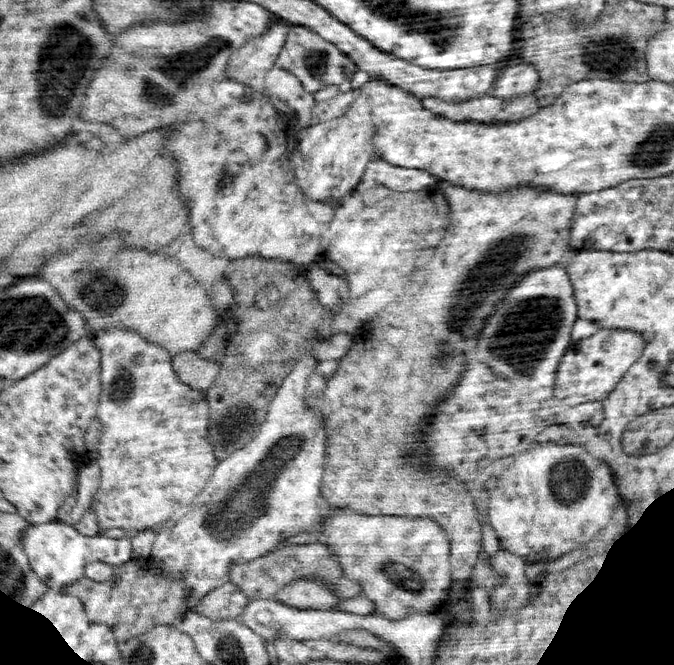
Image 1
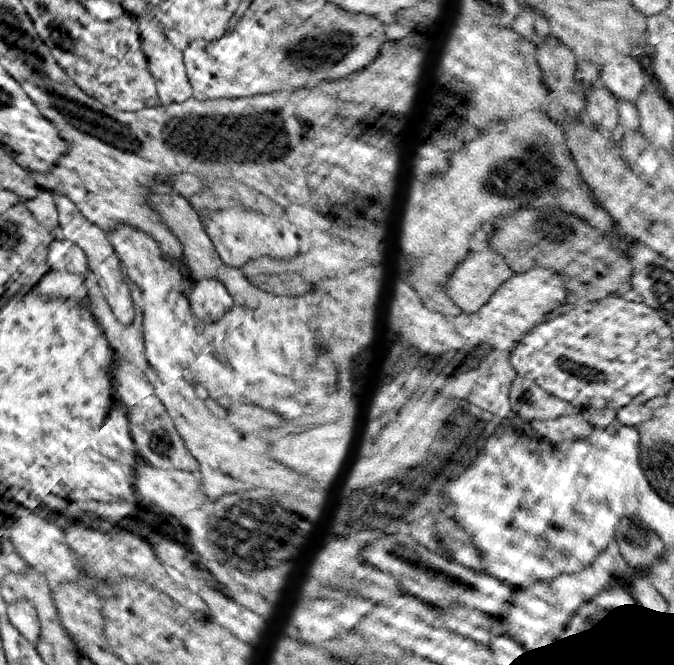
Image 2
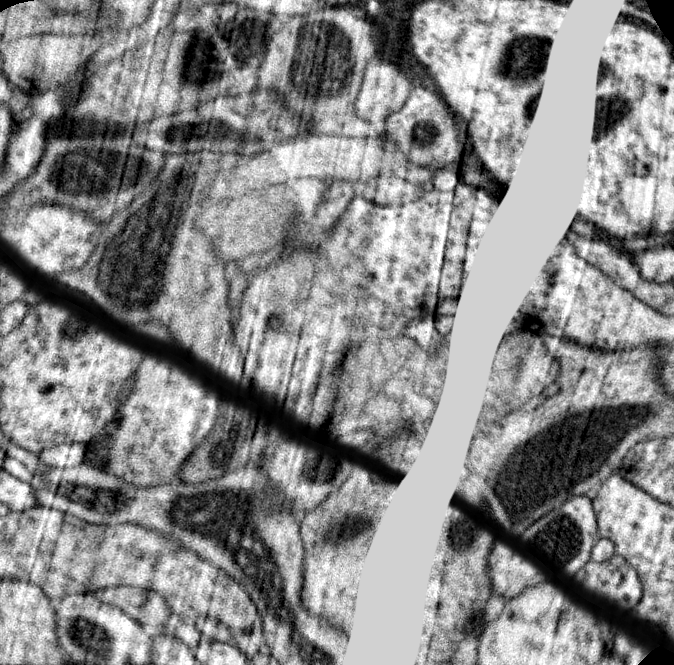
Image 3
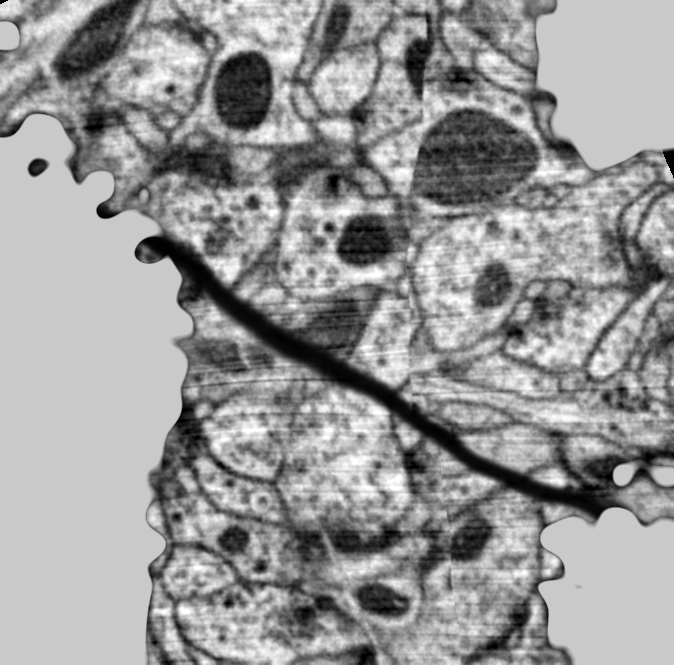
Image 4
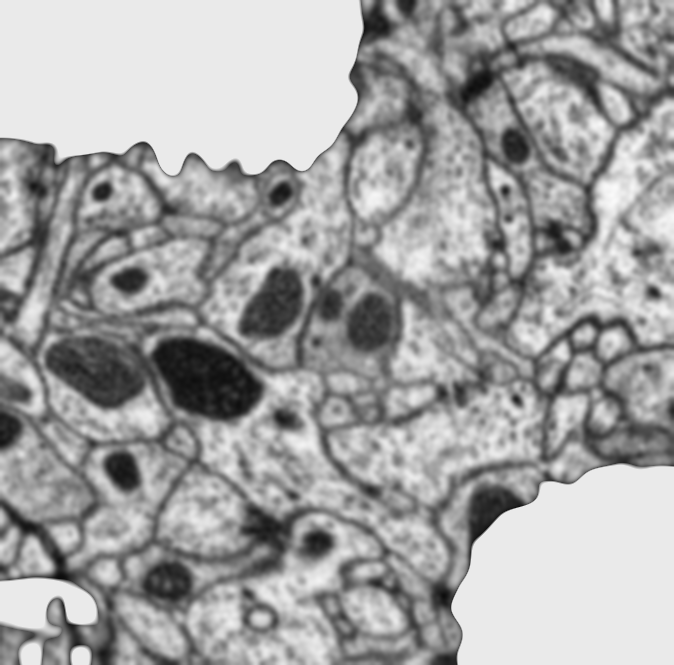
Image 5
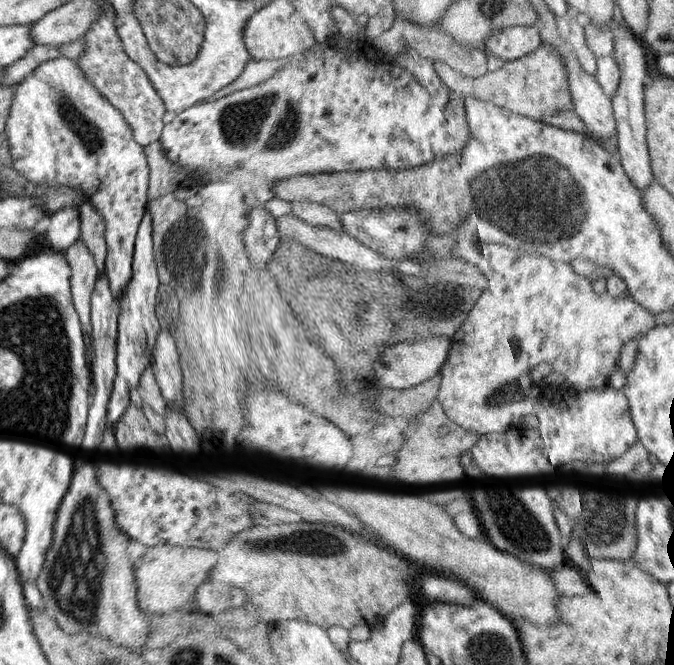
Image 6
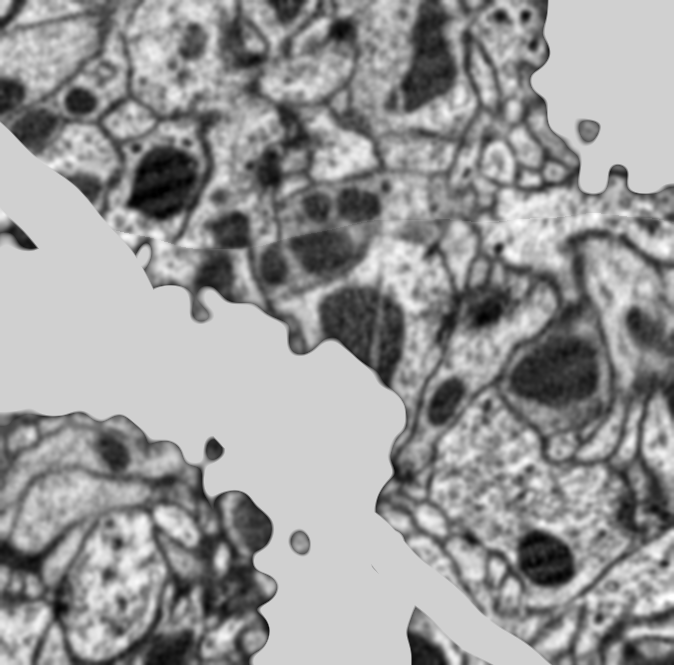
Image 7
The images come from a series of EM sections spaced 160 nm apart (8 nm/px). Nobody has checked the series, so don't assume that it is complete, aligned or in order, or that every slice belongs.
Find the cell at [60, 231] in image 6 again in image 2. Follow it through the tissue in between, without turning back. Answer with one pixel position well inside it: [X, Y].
[64, 255]

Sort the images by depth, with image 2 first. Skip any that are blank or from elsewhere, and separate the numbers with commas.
2, 3, 1, 6, 4, 5, 7

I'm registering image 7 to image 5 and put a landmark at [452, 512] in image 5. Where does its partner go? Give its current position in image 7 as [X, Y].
[389, 66]

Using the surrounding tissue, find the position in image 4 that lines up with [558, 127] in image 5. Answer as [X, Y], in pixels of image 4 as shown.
[206, 574]

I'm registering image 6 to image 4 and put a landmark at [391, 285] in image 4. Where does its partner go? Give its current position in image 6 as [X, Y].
[462, 301]

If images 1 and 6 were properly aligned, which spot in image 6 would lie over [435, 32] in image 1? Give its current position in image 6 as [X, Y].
[40, 335]

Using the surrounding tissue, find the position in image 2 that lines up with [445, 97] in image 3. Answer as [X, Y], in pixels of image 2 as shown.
[146, 448]

